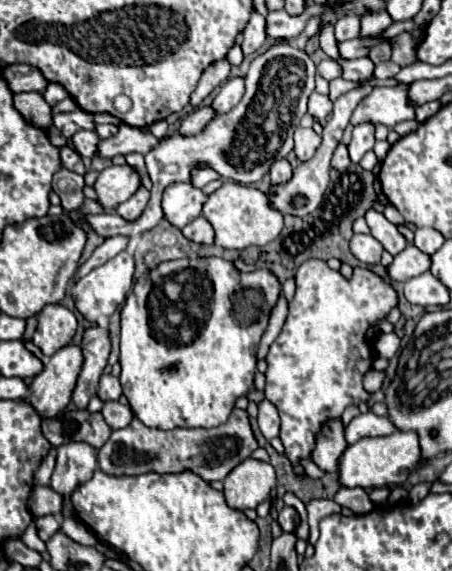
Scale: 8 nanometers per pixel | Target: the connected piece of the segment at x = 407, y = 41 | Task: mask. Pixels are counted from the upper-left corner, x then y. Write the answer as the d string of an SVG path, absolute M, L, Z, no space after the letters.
M402 32L400 36L394 38L392 44L392 62L398 66L412 66L416 62L416 44L412 42L408 32Z

